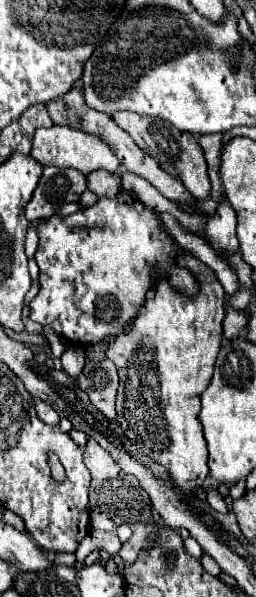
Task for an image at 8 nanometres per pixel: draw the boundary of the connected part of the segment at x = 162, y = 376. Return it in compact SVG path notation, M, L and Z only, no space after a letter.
M179 250L173 258L177 266L187 268L193 278L199 282L199 290L195 294L183 294L175 290L165 276L159 278L155 284L155 294L149 298L143 306L143 310L137 314L133 328L119 334L113 346L109 344L107 356L113 360L119 372L119 394L117 394L117 420L123 428L123 434L149 458L163 464L173 480L177 482L177 488L181 488L185 494L193 492L197 486L203 484L207 470L207 444L203 438L203 430L199 424L199 398L203 390L207 388L213 364L217 358L217 352L221 348L221 322L225 318L225 290L219 284L215 272L199 262L193 254Z

